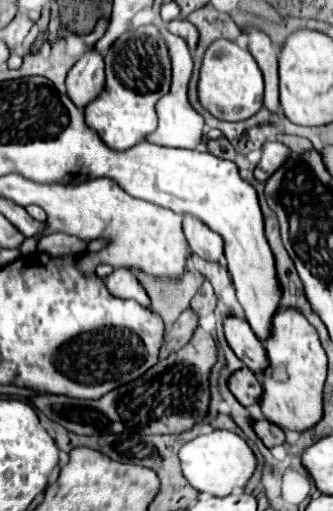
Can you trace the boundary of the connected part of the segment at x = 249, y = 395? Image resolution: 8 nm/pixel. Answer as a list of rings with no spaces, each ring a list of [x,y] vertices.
[[[248,368],[238,370],[238,372],[230,378],[230,390],[232,390],[232,394],[238,398],[238,402],[240,402],[242,406],[258,404],[258,400],[262,398],[262,384],[260,384],[260,380],[254,376],[254,372],[248,370]]]

